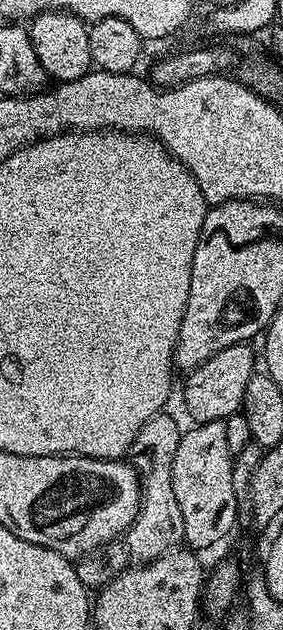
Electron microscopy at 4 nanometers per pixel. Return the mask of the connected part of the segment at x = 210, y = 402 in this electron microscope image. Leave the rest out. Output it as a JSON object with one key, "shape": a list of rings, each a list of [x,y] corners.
{"shape":[[[247,343],[229,345],[225,349],[221,349],[221,353],[209,357],[209,361],[205,361],[196,371],[192,371],[186,376],[187,384],[183,387],[183,403],[187,406],[187,411],[192,415],[192,420],[195,423],[208,423],[218,419],[225,421],[230,415],[236,414],[242,408],[245,385],[249,385],[249,377],[253,377],[257,373],[257,367],[255,367],[257,355],[256,352],[254,355],[249,348]]]}

